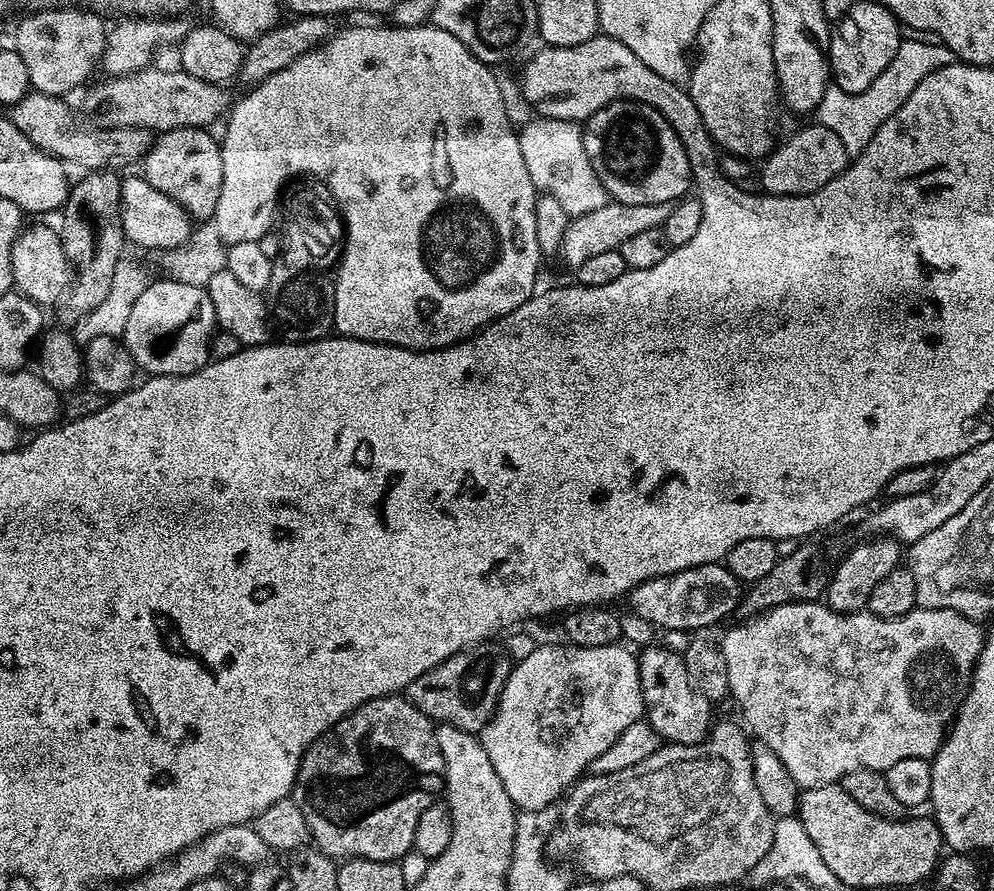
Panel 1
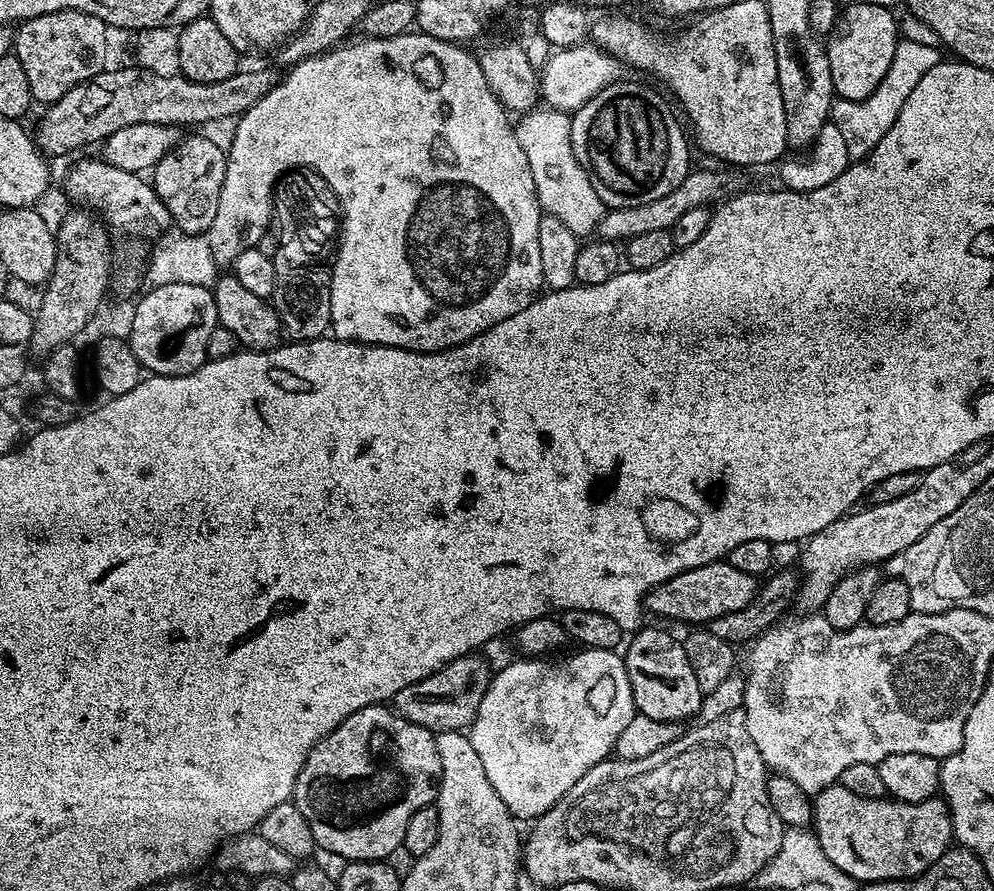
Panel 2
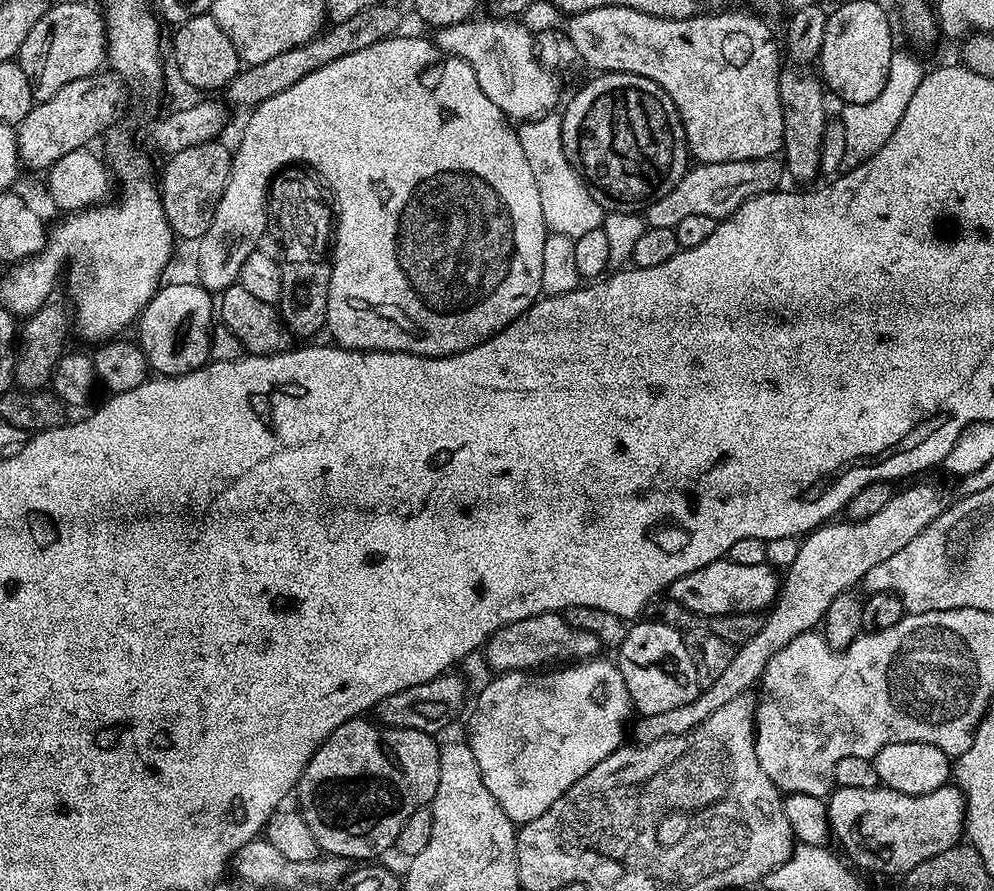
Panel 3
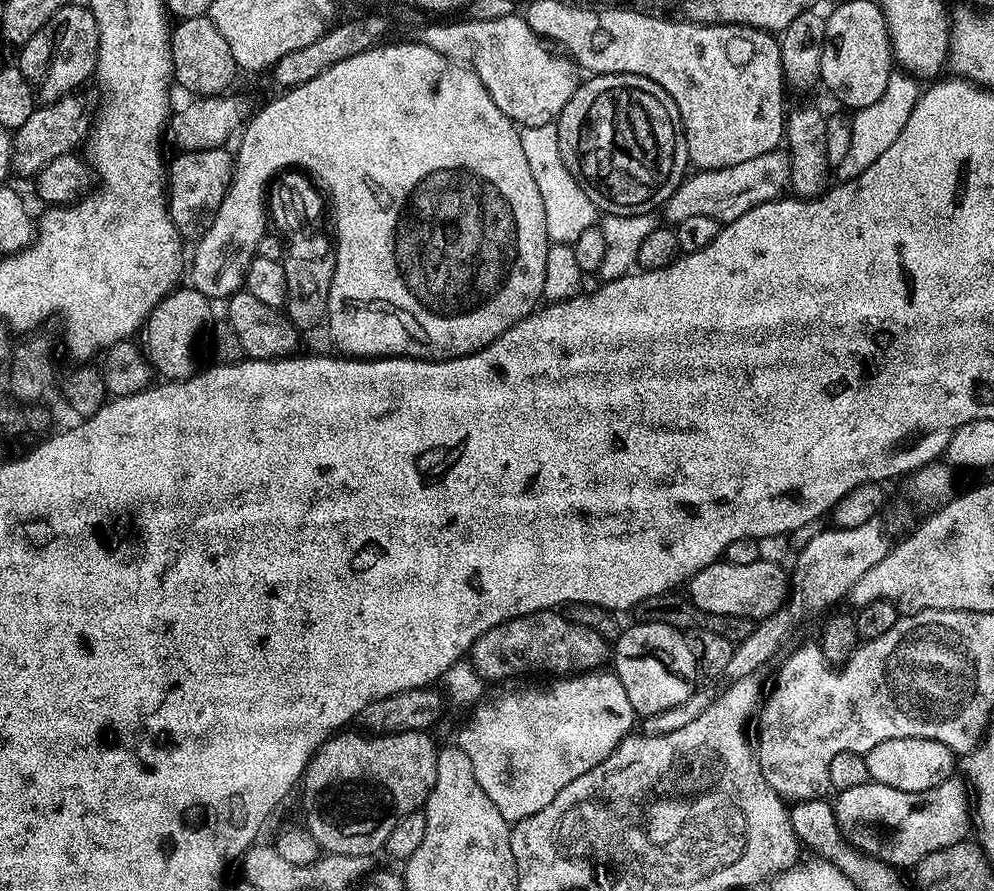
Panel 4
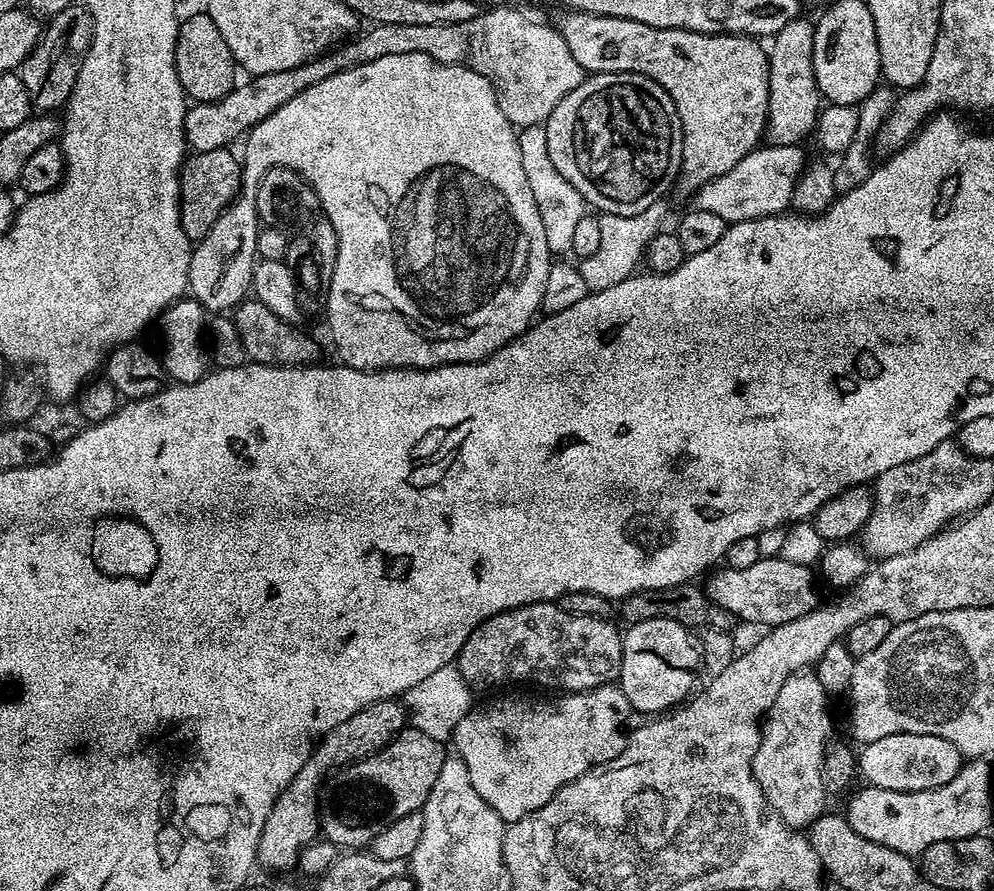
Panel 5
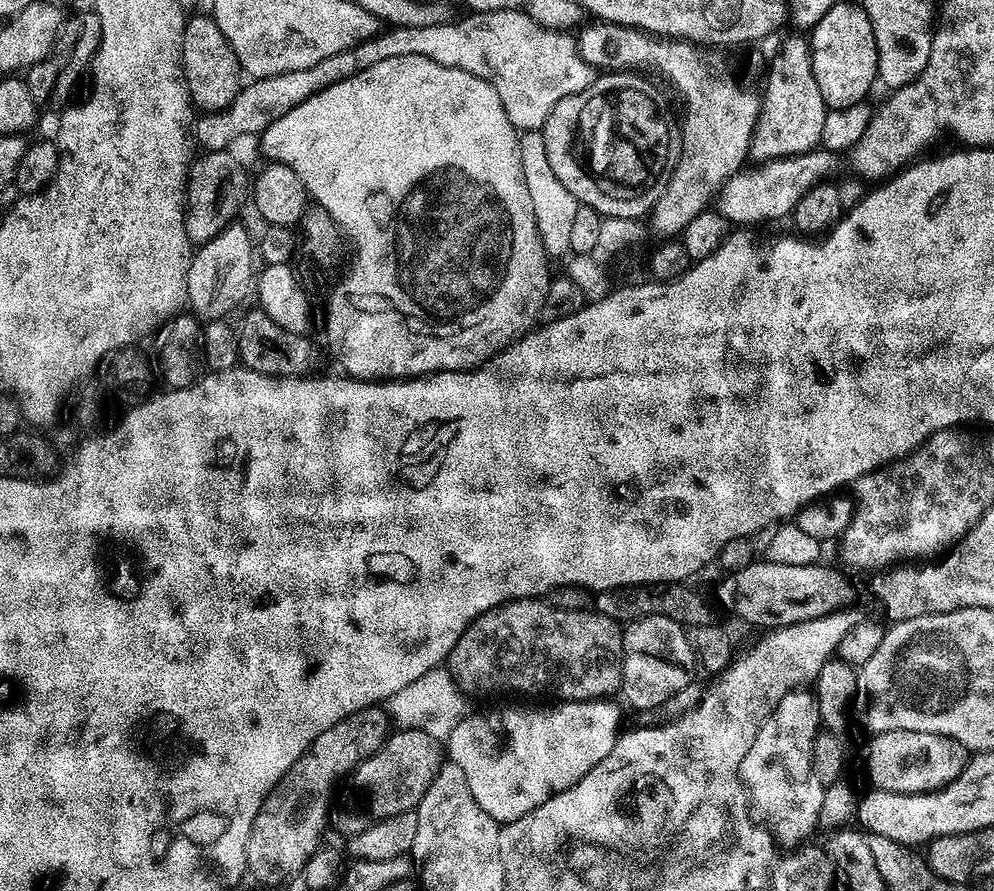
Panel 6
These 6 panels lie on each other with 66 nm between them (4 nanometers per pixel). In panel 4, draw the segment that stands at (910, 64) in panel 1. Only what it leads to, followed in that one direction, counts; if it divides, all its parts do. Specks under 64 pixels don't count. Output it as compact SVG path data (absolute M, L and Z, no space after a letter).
M893 74L886 82L886 90L882 90L882 98L878 98L878 102L873 102L871 106L865 108L855 109L850 120L852 125L850 150L841 164L835 165L834 168L834 176L837 181L857 180L862 174L862 170L874 166L874 162L878 162L878 158L882 158L882 154L886 154L887 148L894 143L894 138L898 138L898 134L902 134L902 126L906 126L906 118L910 118L910 110L914 110L921 91L921 85L916 77L907 74Z

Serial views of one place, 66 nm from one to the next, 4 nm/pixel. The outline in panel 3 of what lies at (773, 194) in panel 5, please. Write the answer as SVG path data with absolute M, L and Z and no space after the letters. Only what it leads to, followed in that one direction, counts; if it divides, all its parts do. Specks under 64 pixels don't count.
M776 158L697 163L689 167L684 177L674 186L674 190L670 190L670 194L662 194L658 202L646 209L647 227L676 228L678 222L683 222L690 214L706 214L717 222L725 220L739 210L746 200L777 191L781 187L780 172L782 176L782 164Z

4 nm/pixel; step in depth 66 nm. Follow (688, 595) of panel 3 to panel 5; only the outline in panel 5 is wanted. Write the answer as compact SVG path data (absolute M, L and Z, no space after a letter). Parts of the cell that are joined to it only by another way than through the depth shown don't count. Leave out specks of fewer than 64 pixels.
M773 554L769 560L761 558L752 566L741 569L724 566L720 570L717 576L707 577L707 580L709 579L708 586L706 585L707 596L718 606L730 610L744 624L775 626L794 622L794 618L802 618L802 614L810 614L818 606L817 577L813 569L806 565L784 561L779 555Z

